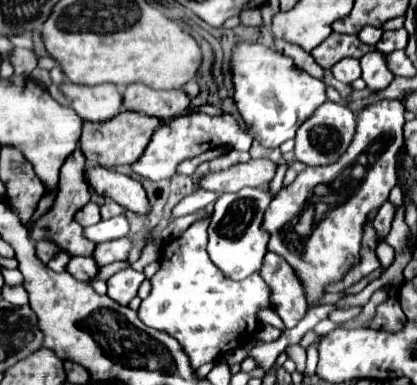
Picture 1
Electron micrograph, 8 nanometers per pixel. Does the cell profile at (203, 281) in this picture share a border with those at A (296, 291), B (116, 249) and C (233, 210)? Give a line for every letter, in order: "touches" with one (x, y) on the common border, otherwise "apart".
A: touches (268, 287)
B: apart
C: touches (216, 265)

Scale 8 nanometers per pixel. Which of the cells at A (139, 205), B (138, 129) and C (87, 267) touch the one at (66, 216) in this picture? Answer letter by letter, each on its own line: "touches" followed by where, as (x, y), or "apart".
A: touches (87, 178)
B: touches (83, 154)
C: touches (82, 256)

